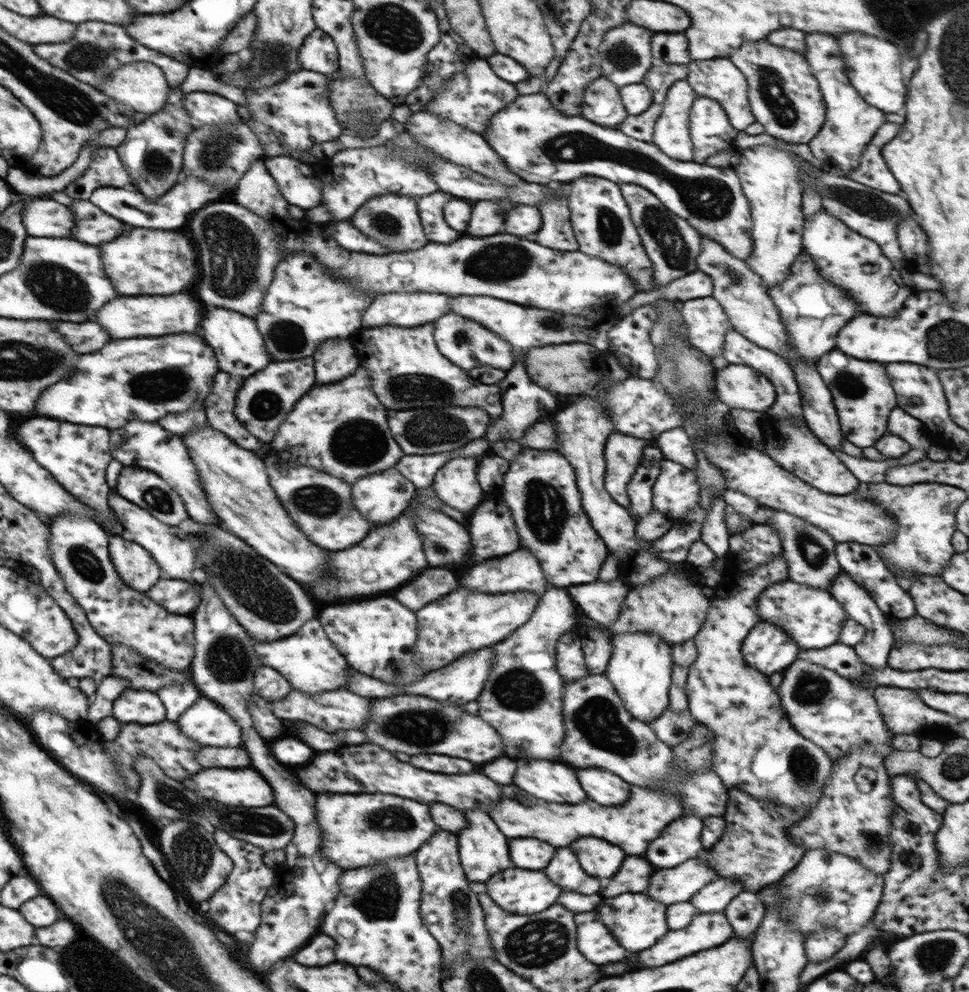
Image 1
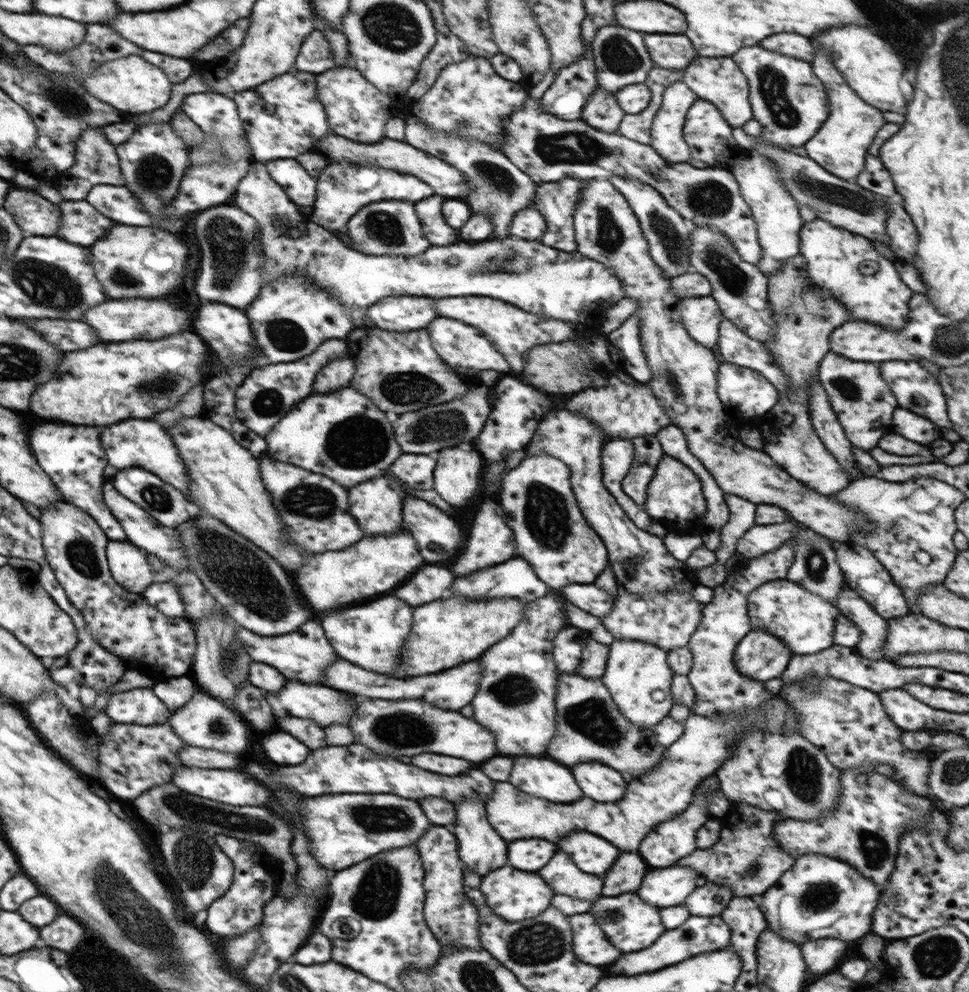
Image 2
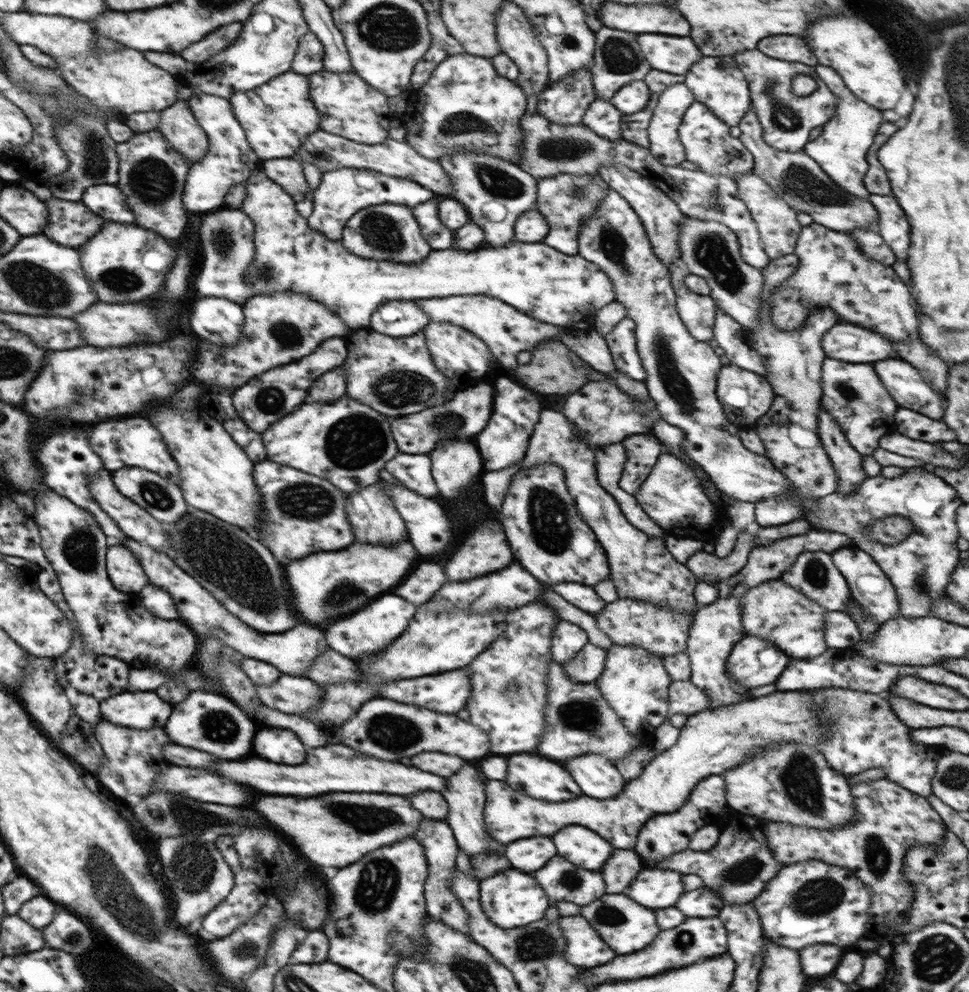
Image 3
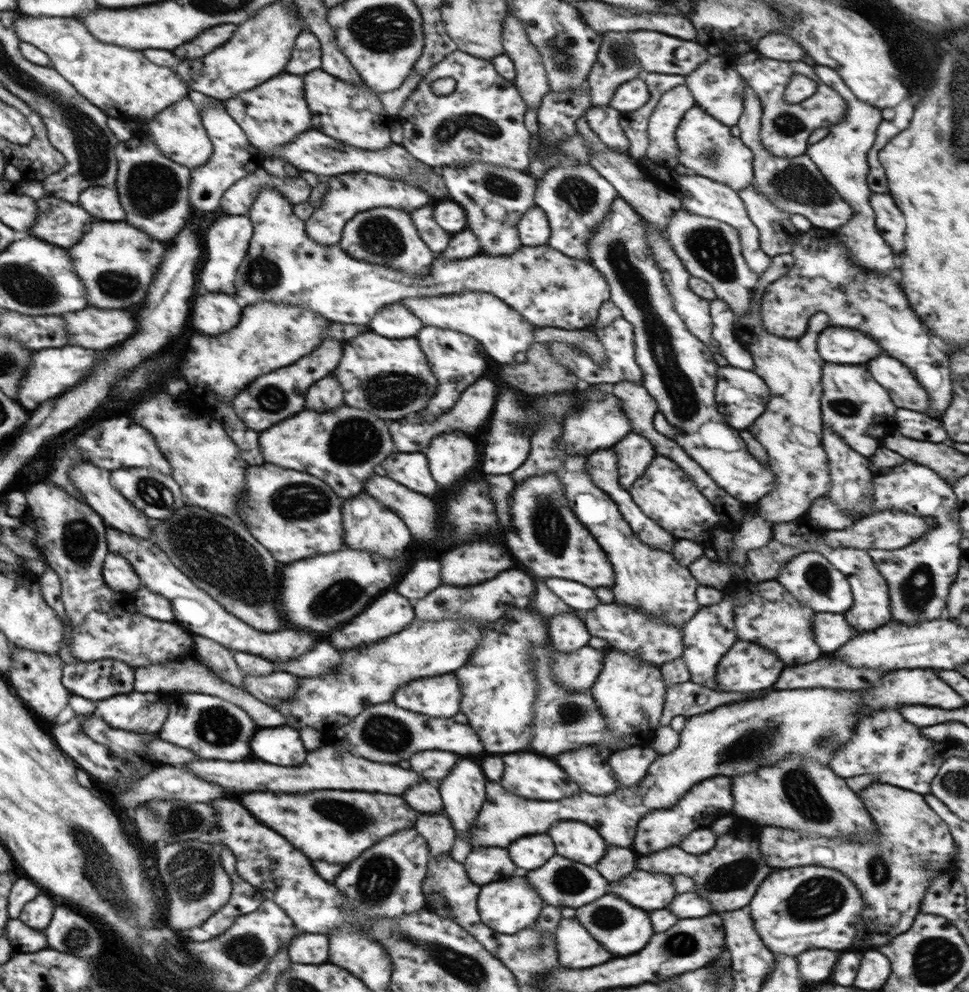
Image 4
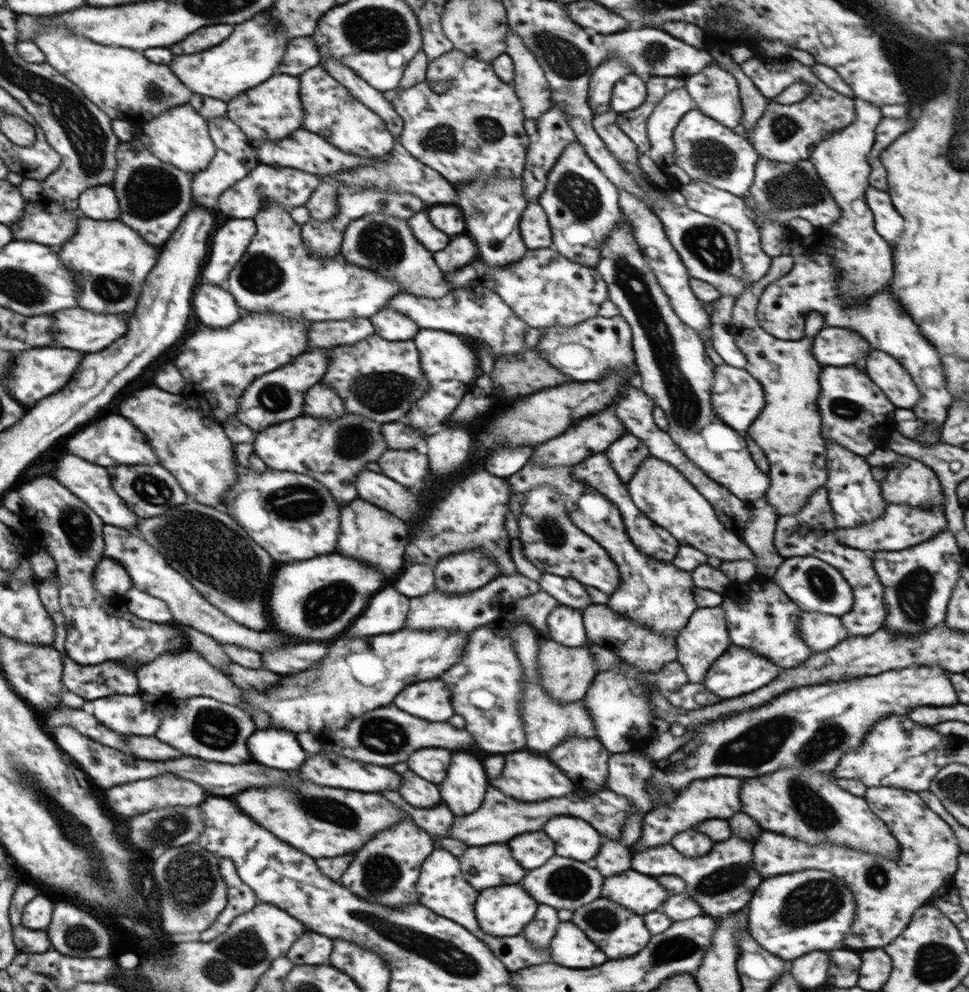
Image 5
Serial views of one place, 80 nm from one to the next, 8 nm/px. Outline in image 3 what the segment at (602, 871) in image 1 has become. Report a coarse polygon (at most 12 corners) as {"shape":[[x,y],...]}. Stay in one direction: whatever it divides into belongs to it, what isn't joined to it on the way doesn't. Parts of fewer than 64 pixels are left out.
{"shape":[[584,826],[552,836],[558,854],[600,871],[615,851]]}

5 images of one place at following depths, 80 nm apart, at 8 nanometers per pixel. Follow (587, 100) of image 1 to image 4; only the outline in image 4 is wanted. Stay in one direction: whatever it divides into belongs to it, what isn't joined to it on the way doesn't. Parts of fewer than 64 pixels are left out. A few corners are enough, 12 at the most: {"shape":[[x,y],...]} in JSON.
{"shape":[[591,106],[585,114],[598,138],[616,152],[629,150],[621,112]]}

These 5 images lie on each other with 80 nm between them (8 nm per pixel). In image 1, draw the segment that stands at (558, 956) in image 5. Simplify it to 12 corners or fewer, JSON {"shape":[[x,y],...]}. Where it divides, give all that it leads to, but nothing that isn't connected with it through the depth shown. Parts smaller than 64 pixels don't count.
{"shape":[[595,910],[576,913],[578,950],[600,966],[628,952],[598,920]]}

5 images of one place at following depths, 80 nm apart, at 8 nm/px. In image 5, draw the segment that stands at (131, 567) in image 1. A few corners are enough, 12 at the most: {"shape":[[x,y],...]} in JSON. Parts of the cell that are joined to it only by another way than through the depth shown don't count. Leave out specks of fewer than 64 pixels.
{"shape":[[104,557],[94,572],[95,589],[123,597],[134,586],[118,560]]}

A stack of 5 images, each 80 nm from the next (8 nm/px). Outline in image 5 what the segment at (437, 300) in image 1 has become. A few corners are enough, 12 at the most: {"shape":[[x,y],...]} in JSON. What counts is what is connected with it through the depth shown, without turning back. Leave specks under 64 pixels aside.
{"shape":[[384,307],[372,315],[375,333],[389,341],[413,339],[419,326]]}

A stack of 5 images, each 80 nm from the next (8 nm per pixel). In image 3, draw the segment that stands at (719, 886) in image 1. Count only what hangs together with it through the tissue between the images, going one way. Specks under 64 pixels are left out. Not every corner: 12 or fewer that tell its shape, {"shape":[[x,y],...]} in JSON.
{"shape":[[714,891],[685,892],[675,908],[691,918],[718,917],[726,906]]}

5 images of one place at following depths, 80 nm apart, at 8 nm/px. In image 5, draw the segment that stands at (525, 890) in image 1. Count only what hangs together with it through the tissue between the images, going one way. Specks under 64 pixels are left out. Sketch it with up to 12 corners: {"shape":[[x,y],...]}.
{"shape":[[518,884],[479,892],[478,925],[516,936],[539,904]]}

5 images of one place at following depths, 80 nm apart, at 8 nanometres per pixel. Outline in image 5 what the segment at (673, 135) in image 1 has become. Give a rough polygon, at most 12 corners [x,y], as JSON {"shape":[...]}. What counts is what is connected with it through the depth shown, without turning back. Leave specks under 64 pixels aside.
{"shape":[[684,88],[667,92],[647,120],[647,155],[675,164],[673,134],[695,108]]}

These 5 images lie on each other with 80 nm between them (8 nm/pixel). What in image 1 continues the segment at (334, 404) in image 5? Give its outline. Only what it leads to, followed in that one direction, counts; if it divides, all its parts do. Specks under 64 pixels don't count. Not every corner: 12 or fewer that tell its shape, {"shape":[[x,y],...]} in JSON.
{"shape":[[348,337],[313,353],[315,384],[344,380],[360,365]]}

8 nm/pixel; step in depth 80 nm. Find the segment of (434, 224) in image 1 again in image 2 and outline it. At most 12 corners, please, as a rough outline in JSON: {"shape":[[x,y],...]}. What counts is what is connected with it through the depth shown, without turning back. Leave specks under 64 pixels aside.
{"shape":[[434,194],[414,205],[424,236],[432,246],[459,241],[442,218],[445,199]]}

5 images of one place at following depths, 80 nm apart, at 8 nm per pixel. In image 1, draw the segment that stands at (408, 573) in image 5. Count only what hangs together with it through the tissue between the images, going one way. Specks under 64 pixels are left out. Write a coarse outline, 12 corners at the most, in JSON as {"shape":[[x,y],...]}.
{"shape":[[424,569],[396,600],[416,612],[454,589],[459,574]]}

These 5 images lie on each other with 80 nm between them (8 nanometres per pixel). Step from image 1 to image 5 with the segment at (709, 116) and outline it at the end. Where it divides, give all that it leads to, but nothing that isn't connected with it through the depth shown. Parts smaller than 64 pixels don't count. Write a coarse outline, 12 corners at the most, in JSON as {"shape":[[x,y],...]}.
{"shape":[[695,108],[676,125],[675,164],[744,197],[761,157]]}

